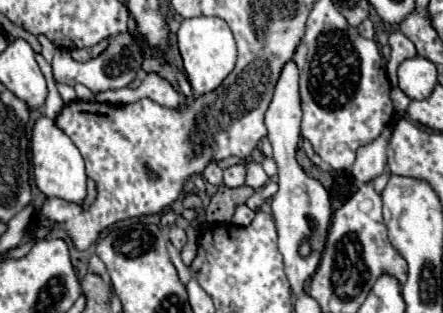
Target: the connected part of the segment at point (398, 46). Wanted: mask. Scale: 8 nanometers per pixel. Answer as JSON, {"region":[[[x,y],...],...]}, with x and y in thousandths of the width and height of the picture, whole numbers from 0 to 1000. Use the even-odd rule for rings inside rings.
{"region":[[[905,99],[883,105],[878,144],[883,144],[883,182],[874,195],[874,240],[883,252],[883,272],[896,272],[896,214],[901,214],[901,201],[923,188],[923,182],[937,182],[941,157]]]}

